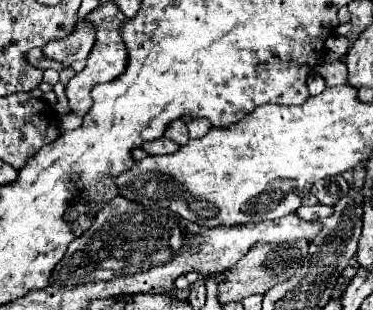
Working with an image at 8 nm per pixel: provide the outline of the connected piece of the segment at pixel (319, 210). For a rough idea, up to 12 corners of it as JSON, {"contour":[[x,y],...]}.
{"contour":[[299,206],[295,214],[305,220],[323,220],[331,206]]}

